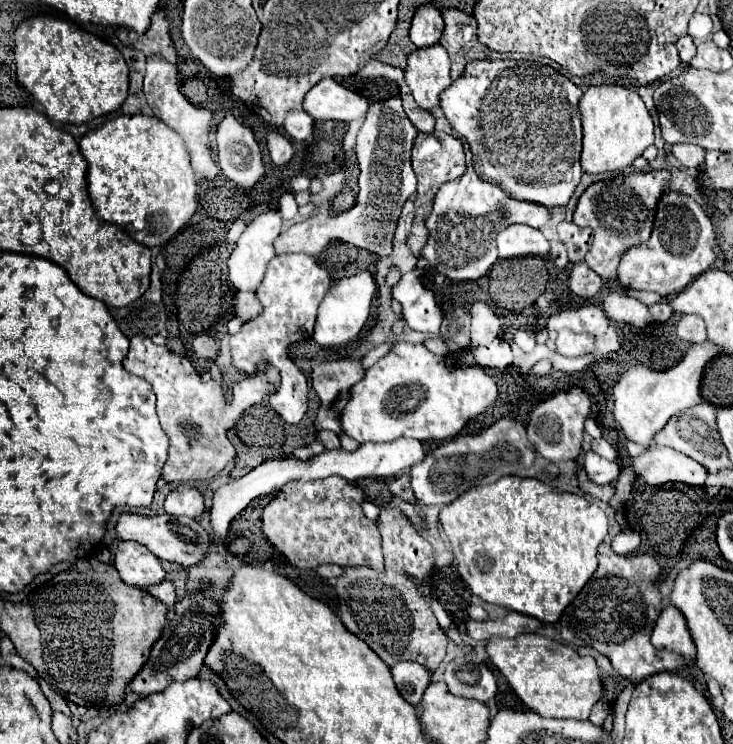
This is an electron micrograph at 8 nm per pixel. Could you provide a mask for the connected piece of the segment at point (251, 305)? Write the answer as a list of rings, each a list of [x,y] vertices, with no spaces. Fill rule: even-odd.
[[[236,293],[234,295],[234,311],[244,321],[250,321],[252,317],[258,317],[258,313],[262,311],[262,305],[254,297],[256,297],[254,293]]]

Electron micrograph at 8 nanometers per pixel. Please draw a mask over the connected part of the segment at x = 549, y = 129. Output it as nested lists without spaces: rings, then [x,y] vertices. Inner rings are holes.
[[[478,59],[440,93],[440,109],[450,127],[462,135],[474,153],[474,171],[482,181],[498,185],[508,197],[542,207],[564,207],[582,177],[582,127],[578,99],[582,89],[550,65],[514,59]]]

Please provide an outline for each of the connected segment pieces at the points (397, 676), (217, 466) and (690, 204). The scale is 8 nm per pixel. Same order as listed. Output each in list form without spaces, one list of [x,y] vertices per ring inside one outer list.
[[[398,661],[396,665],[390,667],[390,671],[392,671],[396,687],[400,691],[406,691],[406,693],[400,693],[400,695],[410,705],[418,705],[422,701],[424,689],[430,683],[430,673],[424,667],[420,667],[418,663],[412,663],[412,661]]]
[[[136,335],[130,339],[130,351],[124,361],[126,371],[146,379],[156,391],[156,407],[160,425],[170,437],[168,461],[162,477],[168,483],[212,479],[236,457],[236,449],[226,437],[245,410],[260,404],[264,397],[275,392],[273,385],[261,382],[256,376],[237,383],[230,381],[230,401],[224,397],[224,389],[216,381],[202,381],[186,357],[170,353],[166,347],[154,345],[148,335]]]
[[[668,191],[668,195],[660,199],[650,241],[640,247],[628,249],[618,265],[618,281],[626,289],[652,291],[658,293],[662,299],[670,299],[676,293],[684,291],[698,275],[708,271],[708,267],[716,259],[714,243],[714,227],[704,209],[692,197]]]

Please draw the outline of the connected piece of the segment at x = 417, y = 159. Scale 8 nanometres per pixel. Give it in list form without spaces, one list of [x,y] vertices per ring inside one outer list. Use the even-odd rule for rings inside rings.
[[[418,133],[414,139],[414,149],[412,149],[412,169],[418,179],[418,199],[416,199],[416,219],[414,219],[414,229],[408,237],[408,247],[410,251],[420,257],[420,247],[424,247],[424,239],[428,237],[428,229],[424,227],[424,219],[428,217],[428,211],[432,211],[432,199],[436,197],[436,191],[442,183],[456,179],[464,173],[464,147],[462,141],[448,135],[448,133]]]

